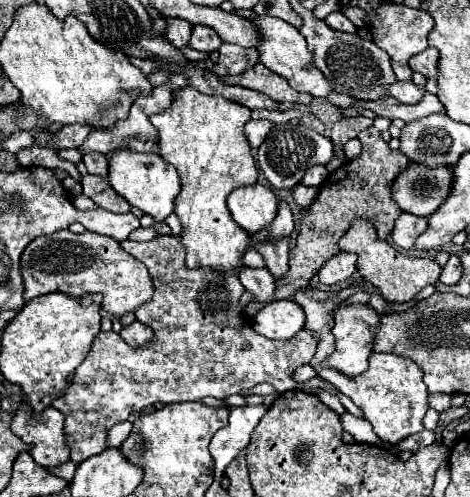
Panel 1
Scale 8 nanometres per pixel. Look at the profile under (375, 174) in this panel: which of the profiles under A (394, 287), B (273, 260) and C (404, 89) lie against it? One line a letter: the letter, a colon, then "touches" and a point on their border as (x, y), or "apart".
A: touches (352, 222)
B: touches (288, 266)
C: apart

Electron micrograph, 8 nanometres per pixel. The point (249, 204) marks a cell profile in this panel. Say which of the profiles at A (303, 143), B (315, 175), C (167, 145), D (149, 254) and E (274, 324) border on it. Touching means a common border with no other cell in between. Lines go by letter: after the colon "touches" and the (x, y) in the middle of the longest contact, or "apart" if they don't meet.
A: touches (270, 186)
B: apart
C: touches (228, 208)
D: apart
E: apart

